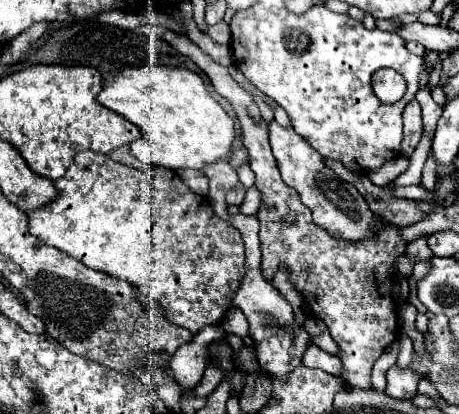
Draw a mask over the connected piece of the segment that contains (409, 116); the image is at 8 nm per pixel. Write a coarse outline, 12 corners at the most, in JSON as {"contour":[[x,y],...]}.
{"contour":[[420,105],[404,109],[402,155],[410,157],[420,141]]}

